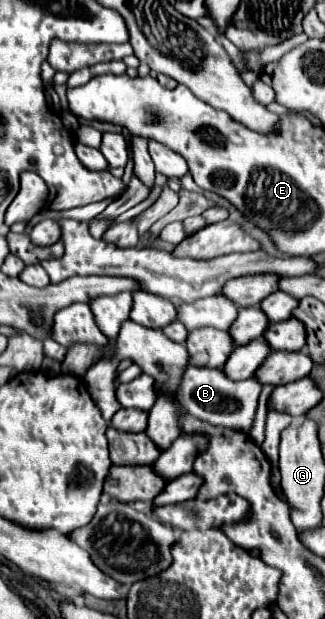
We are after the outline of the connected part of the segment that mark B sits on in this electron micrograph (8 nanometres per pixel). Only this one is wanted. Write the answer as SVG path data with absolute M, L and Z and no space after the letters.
M189 365L185 367L183 377L179 381L177 399L191 415L197 415L199 419L205 419L209 423L217 423L223 427L237 427L237 431L247 433L257 413L259 393L261 393L261 385L257 383L255 377L245 381L231 381L229 377L225 377L221 369Z

